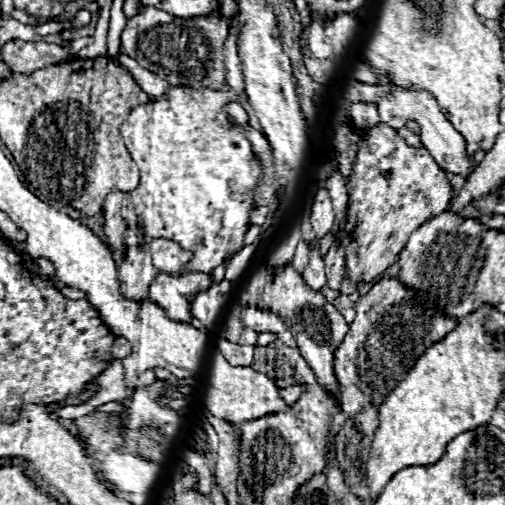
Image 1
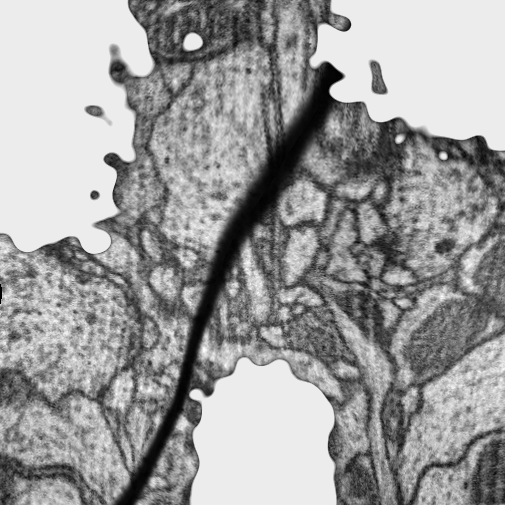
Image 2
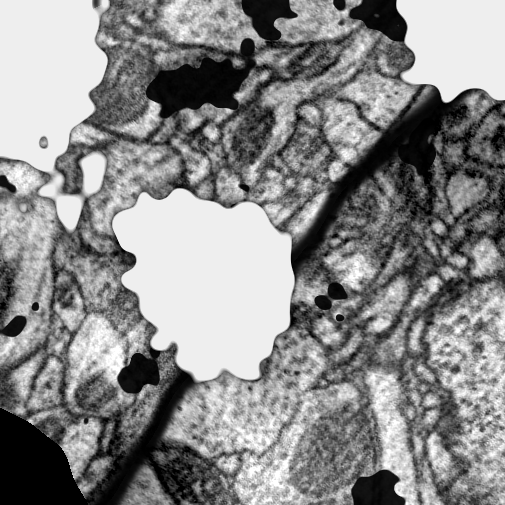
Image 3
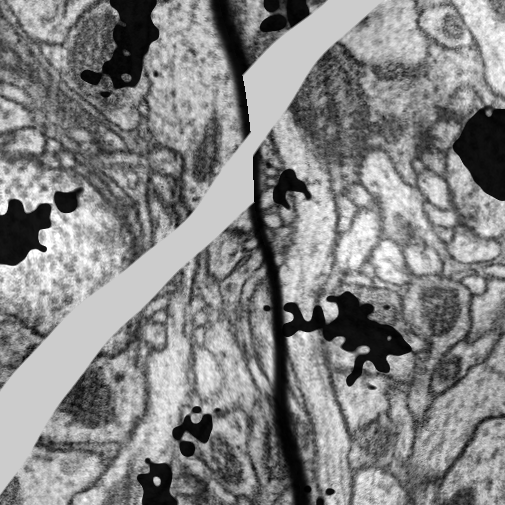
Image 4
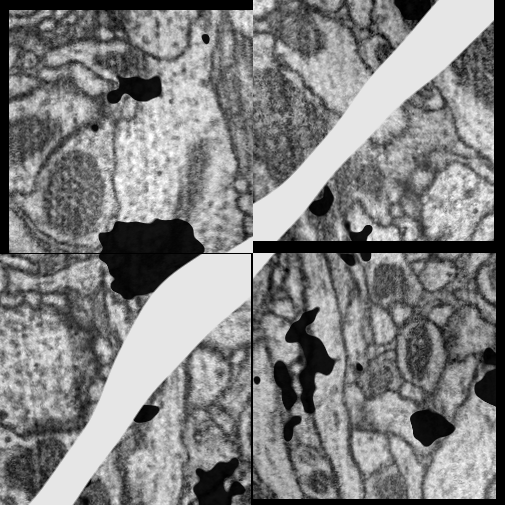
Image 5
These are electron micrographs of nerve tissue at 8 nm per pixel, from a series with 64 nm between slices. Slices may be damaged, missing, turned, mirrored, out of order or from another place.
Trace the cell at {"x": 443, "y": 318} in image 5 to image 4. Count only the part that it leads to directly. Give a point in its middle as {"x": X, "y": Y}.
{"x": 477, "y": 285}

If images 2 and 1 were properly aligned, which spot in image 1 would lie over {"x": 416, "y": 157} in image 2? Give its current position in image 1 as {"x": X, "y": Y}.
{"x": 384, "y": 151}

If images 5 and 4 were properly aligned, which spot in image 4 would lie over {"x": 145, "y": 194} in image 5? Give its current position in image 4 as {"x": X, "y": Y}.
{"x": 175, "y": 77}

